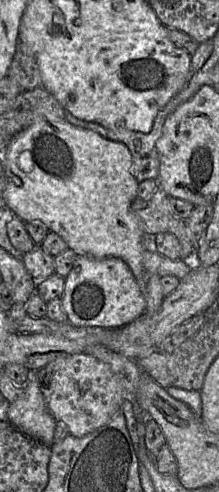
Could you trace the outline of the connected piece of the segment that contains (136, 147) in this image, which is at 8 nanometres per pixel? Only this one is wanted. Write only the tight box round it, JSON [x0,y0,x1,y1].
[65,105,169,183]

